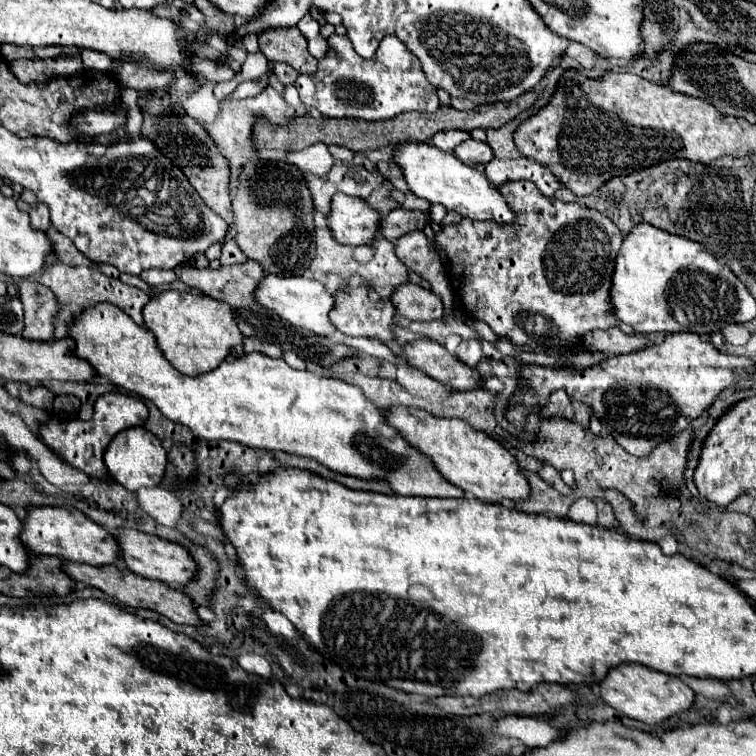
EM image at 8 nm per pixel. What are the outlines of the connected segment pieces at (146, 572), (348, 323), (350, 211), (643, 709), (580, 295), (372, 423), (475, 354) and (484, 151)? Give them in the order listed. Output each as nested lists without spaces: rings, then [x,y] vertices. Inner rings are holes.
[[[121,527],[119,533],[115,533],[115,541],[119,543],[121,549],[121,561],[127,565],[127,569],[139,577],[145,579],[155,579],[167,585],[185,585],[187,581],[191,581],[193,573],[195,573],[195,563],[189,557],[187,549],[183,549],[177,543],[159,539],[155,535],[149,533],[139,533],[135,529],[127,529]]]
[[[351,285],[345,291],[339,291],[335,307],[329,313],[331,325],[345,335],[375,337],[383,343],[389,343],[393,339],[389,331],[395,313],[393,305],[387,299],[371,305],[367,297],[369,289],[365,285]],[[345,291],[347,297],[343,297]]]
[[[335,193],[331,201],[331,211],[327,215],[327,227],[331,237],[343,245],[365,245],[379,229],[381,215],[367,207],[359,197],[347,197]]]
[[[621,663],[607,671],[607,675],[597,683],[597,697],[619,713],[643,723],[661,723],[663,719],[689,709],[693,703],[693,691],[679,677],[635,663]]]
[[[507,181],[499,185],[499,193],[515,211],[515,223],[499,227],[499,223],[463,217],[461,223],[447,225],[435,233],[433,241],[451,267],[453,291],[469,315],[485,321],[497,335],[511,339],[511,343],[529,347],[571,347],[587,331],[615,327],[617,321],[609,307],[609,285],[615,255],[623,241],[615,223],[595,209],[549,199],[531,181]]]
[[[99,303],[99,307],[87,307],[87,311],[81,309],[81,313],[69,321],[67,337],[75,339],[75,355],[91,363],[99,377],[111,381],[127,393],[137,393],[139,397],[153,401],[163,417],[189,427],[199,439],[225,439],[253,449],[301,455],[337,473],[361,479],[385,479],[399,495],[437,499],[463,497],[463,491],[445,481],[429,459],[411,449],[393,427],[383,423],[381,409],[367,401],[359,387],[353,387],[341,379],[317,377],[309,371],[293,369],[283,359],[271,359],[257,351],[247,353],[241,359],[223,361],[215,371],[187,377],[165,359],[151,331],[131,323],[131,317],[125,311],[119,311],[119,307],[111,307],[111,303]]]
[[[475,339],[463,341],[463,343],[457,347],[457,351],[455,351],[455,357],[457,357],[461,363],[467,363],[467,367],[475,367],[475,365],[479,363],[481,355],[483,355],[481,345],[479,345]]]
[[[467,139],[463,141],[461,145],[455,147],[453,155],[461,161],[461,163],[467,163],[467,165],[479,165],[479,163],[489,163],[493,159],[493,153],[491,153],[491,147],[487,143],[479,143],[475,139]]]

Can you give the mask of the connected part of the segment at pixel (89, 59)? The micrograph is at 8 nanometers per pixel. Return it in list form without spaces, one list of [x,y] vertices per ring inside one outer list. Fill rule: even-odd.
[[[81,49],[81,59],[85,69],[95,69],[95,71],[107,71],[111,59],[107,59],[101,51],[91,51],[91,49]]]

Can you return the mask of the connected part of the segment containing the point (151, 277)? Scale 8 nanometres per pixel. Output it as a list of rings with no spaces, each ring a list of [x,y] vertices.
[[[149,269],[149,271],[141,273],[139,277],[141,277],[147,285],[151,285],[151,287],[159,287],[159,285],[165,285],[165,283],[171,283],[171,281],[177,279],[173,271],[161,271],[161,269]]]

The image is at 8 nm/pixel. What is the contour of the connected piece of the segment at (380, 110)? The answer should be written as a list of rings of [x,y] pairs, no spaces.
[[[331,35],[329,53],[319,59],[315,75],[299,75],[295,87],[303,105],[317,109],[325,117],[361,117],[369,121],[389,119],[399,113],[439,109],[437,89],[423,77],[419,59],[393,35],[387,35],[371,59],[359,57],[347,37]]]

